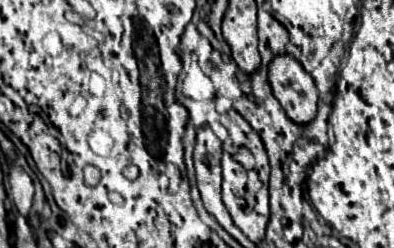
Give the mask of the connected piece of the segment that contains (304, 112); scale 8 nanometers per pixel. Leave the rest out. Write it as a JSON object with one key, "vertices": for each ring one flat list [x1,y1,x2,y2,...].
{"vertices":[[277,56,269,66,269,82,289,120,305,124,317,116,319,92,315,80,299,62,289,56]]}

